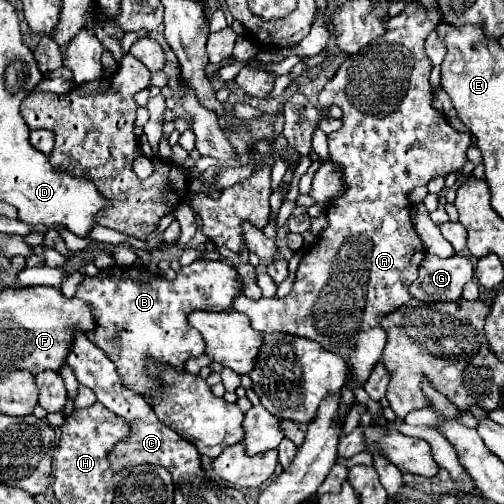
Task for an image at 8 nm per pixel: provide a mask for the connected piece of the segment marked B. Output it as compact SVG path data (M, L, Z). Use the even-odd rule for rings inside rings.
M200 260L192 262L188 268L180 268L174 280L164 280L160 274L150 274L144 268L134 266L112 266L108 270L100 270L98 276L84 276L76 298L90 304L98 324L98 328L86 332L86 336L110 356L128 388L148 396L160 380L156 376L148 376L144 360L150 356L174 366L176 370L184 370L184 362L188 358L200 356L204 352L204 340L186 318L194 310L228 310L236 292L242 290L236 276L234 266L212 260ZM116 332L120 332L120 338L114 338Z

